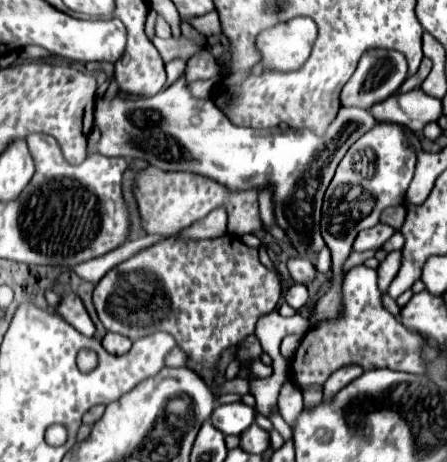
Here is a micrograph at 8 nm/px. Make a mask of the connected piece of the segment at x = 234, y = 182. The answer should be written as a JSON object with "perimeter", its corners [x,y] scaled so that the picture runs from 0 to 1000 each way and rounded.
{"perimeter":[[[405,167],[383,188],[365,193],[342,210],[306,210],[280,214],[271,206],[253,214],[221,210],[213,223],[213,271],[226,279],[226,305],[217,327],[235,340],[284,340],[284,344],[320,344],[365,370],[427,370],[445,379],[463,379],[508,405],[615,405],[615,474],[620,487],[642,504],[647,522],[673,552],[705,552],[727,522],[714,504],[718,474],[718,435],[727,409],[736,405],[745,374],[758,348],[772,340],[776,323],[794,310],[794,258],[790,232],[763,232],[754,258],[740,266],[727,297],[705,297],[696,284],[660,284],[660,279],[553,279],[521,271],[499,240],[490,240],[477,214],[441,214],[427,210],[414,171]]]}

